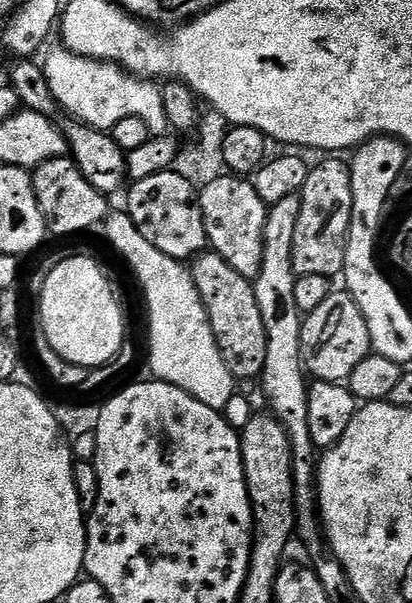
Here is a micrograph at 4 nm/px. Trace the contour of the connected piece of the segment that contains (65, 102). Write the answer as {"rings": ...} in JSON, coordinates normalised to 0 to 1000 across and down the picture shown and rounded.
{"rings":[[[155,78],[124,81],[107,90],[104,113],[141,176],[155,186],[160,181],[170,196],[233,214],[269,217],[279,204],[311,194],[335,194],[357,204],[371,227],[403,226],[410,199],[400,189],[388,139],[328,128],[262,101],[223,101],[218,95],[197,95]]]}

